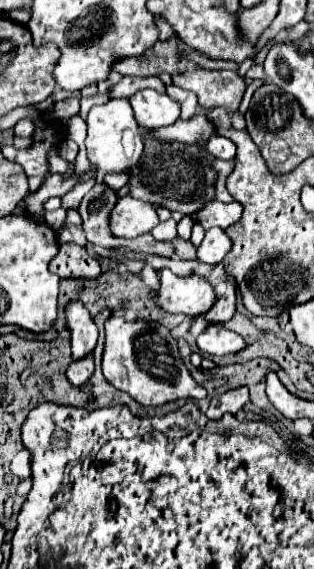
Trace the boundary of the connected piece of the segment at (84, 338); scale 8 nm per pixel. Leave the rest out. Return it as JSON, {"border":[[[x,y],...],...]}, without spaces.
{"border":[[[80,302],[68,304],[66,318],[68,318],[68,328],[72,332],[72,356],[74,360],[82,360],[94,352],[98,342],[98,328],[90,312],[84,306],[80,306]]]}

